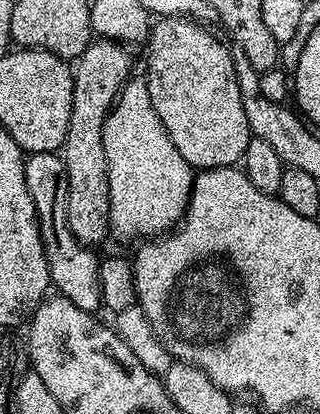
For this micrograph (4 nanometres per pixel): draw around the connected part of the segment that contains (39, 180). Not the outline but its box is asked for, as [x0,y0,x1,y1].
[24,153,102,314]

